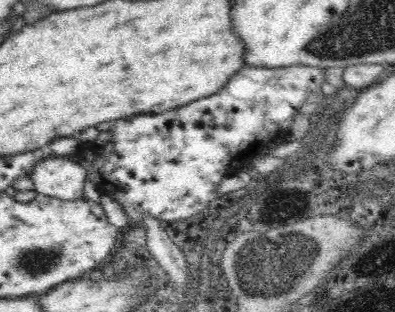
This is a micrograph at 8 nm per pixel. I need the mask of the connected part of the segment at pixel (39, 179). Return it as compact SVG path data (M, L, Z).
M52 155L38 161L31 180L35 184L36 192L40 194L74 200L83 197L87 173L78 161Z

